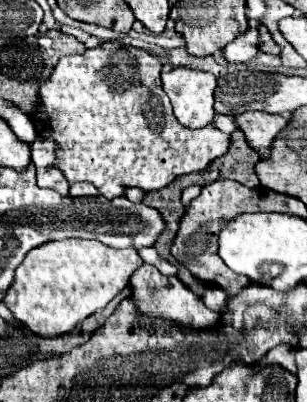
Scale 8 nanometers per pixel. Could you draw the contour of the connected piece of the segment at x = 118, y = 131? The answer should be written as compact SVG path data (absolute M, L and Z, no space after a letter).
M102 42L98 48L92 48L92 50L86 50L84 54L76 54L76 56L62 56L58 60L58 64L54 66L52 70L52 76L38 88L38 108L30 114L30 120L34 122L34 128L38 130L38 136L40 138L46 138L46 140L54 140L56 142L56 162L54 166L58 170L62 170L62 174L66 176L66 180L70 184L74 182L92 182L98 192L104 196L104 198L116 198L116 196L122 196L126 188L140 188L144 192L154 192L154 190L160 190L164 186L168 186L170 182L174 182L174 178L182 176L182 174L190 174L190 172L202 172L214 158L226 154L228 146L230 146L230 138L228 134L216 130L212 124L200 128L200 130L190 130L190 128L184 128L172 114L172 106L170 106L170 100L168 96L164 94L162 90L162 80L160 80L160 60L140 48L134 48L134 46L118 46L114 42Z

